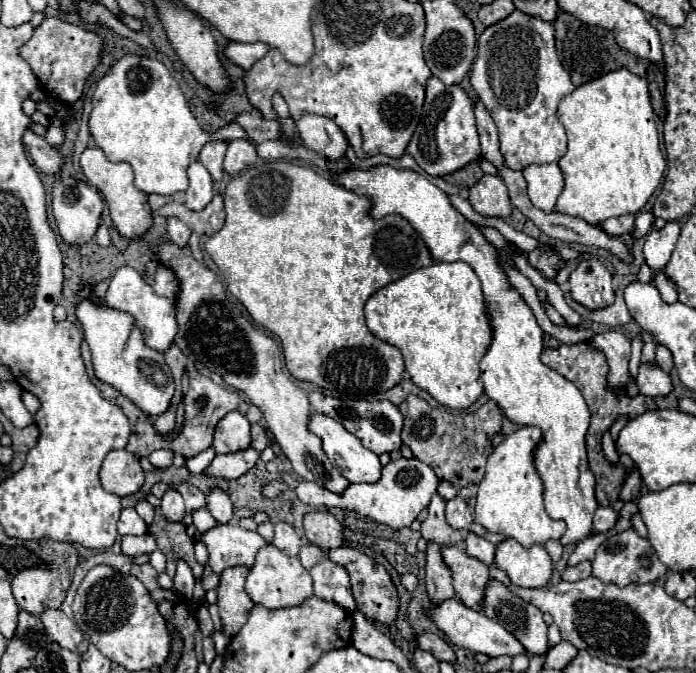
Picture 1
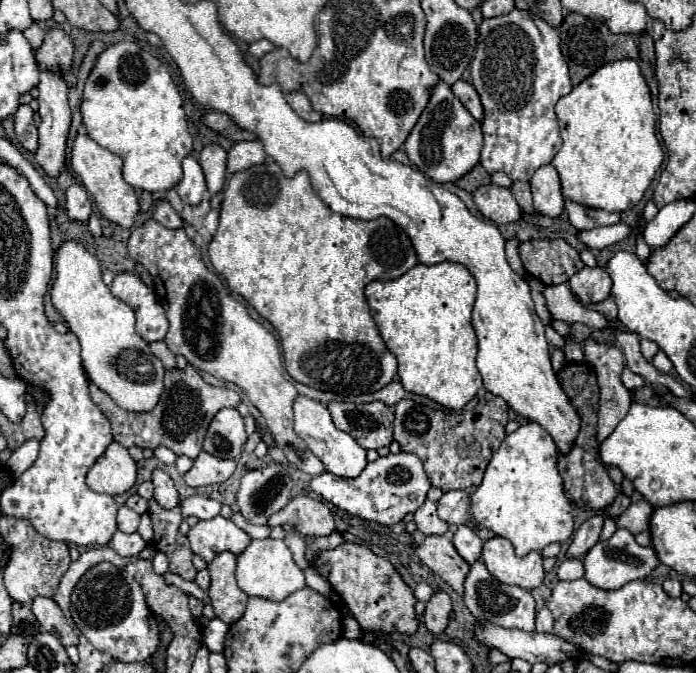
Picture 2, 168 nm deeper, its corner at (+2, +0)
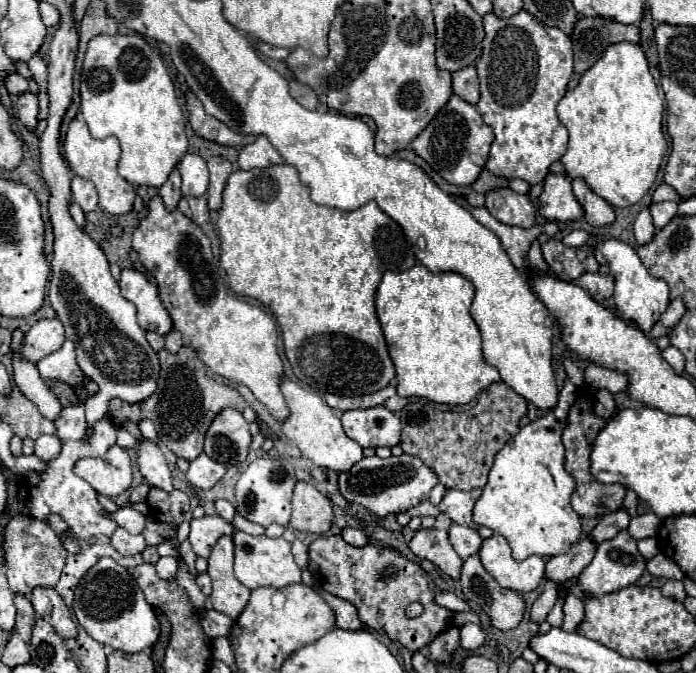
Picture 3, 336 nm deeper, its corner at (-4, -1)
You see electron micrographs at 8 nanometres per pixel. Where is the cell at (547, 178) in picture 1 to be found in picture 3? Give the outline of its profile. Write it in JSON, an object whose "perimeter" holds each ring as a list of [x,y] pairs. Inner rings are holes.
{"perimeter":[[[564,174],[546,176],[538,204],[540,204],[538,212],[548,220],[568,222],[568,220],[580,220],[584,214],[582,206],[572,194],[570,178],[566,178]]]}

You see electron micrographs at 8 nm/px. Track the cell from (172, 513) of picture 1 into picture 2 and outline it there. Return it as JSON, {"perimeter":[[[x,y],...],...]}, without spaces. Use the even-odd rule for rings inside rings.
{"perimeter":[[[154,469],[152,471],[152,483],[154,483],[154,499],[164,507],[164,509],[172,509],[180,503],[178,491],[172,483],[172,479],[168,477],[166,471],[162,469]]]}

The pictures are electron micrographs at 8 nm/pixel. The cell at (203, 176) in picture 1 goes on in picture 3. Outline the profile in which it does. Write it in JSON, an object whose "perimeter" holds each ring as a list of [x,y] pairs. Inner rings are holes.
{"perimeter":[[[186,154],[180,162],[182,194],[186,198],[200,198],[208,190],[208,168],[198,154]]]}

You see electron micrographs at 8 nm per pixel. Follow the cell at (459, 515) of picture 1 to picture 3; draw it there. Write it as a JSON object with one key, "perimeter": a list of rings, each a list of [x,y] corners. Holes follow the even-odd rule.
{"perimeter":[[[446,490],[442,502],[440,502],[440,512],[448,514],[452,518],[452,522],[462,524],[462,526],[470,526],[470,528],[478,528],[478,524],[472,520],[472,510],[476,500],[480,498],[482,490],[470,490],[470,492],[462,492],[462,490]]]}

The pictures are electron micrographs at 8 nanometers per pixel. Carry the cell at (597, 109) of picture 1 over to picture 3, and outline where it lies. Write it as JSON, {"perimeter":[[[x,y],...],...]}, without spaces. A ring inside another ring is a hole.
{"perimeter":[[[630,42],[612,44],[600,62],[596,62],[596,66],[582,76],[580,84],[574,90],[568,90],[568,94],[558,102],[558,118],[570,132],[568,152],[560,158],[566,176],[584,180],[594,194],[604,198],[614,208],[634,206],[654,184],[658,168],[668,150],[666,138],[662,134],[662,112],[664,102],[658,96],[658,88],[650,76],[642,48]]]}

